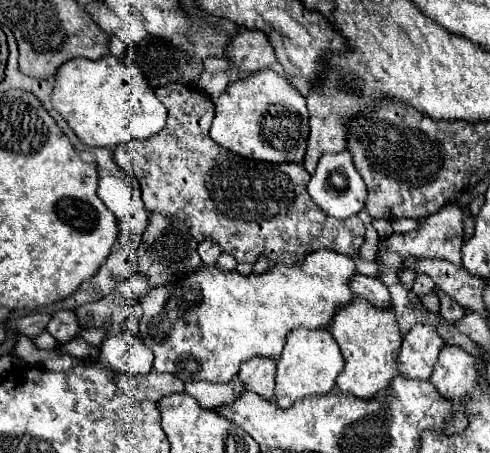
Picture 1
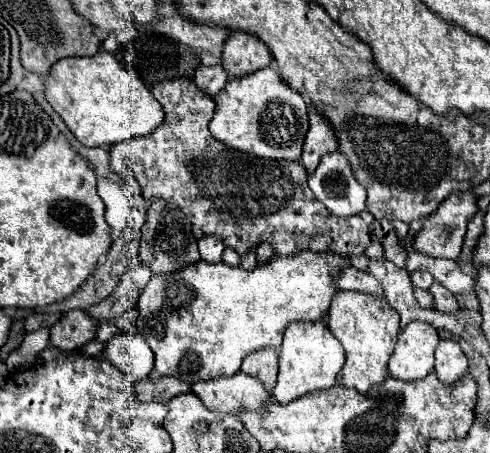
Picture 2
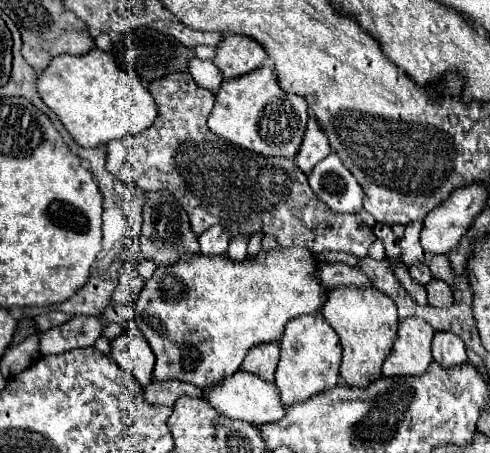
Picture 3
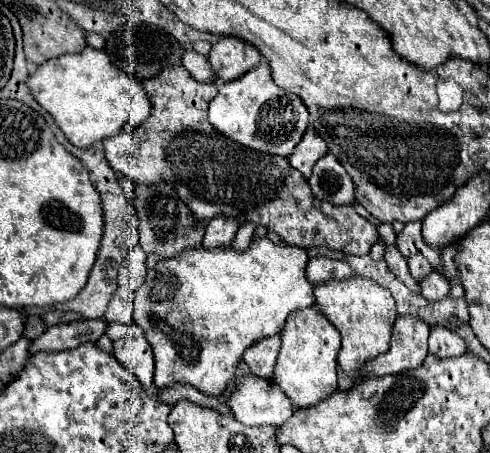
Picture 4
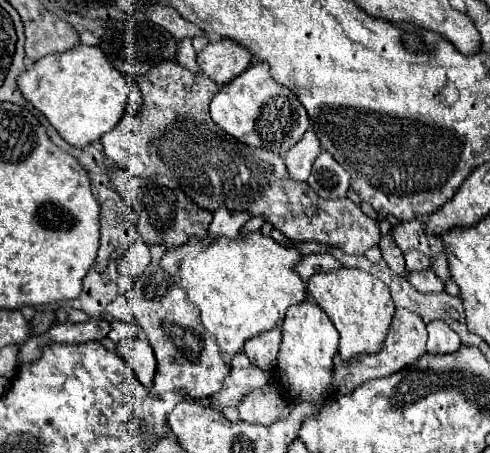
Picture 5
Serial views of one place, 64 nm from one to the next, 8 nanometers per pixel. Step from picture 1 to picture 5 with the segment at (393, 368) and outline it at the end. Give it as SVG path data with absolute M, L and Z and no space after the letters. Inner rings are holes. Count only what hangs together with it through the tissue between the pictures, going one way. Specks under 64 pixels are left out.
M342 268L340 272L316 274L308 282L308 292L340 332L338 354L344 362L362 354L376 354L384 348L384 338L394 316L394 302L382 280L372 278L368 272Z

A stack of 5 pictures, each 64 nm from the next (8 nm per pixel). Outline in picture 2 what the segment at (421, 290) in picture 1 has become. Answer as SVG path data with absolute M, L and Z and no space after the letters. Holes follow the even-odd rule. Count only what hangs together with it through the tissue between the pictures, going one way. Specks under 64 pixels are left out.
M424 270L412 272L410 278L412 278L412 284L414 284L416 288L426 288L426 290L428 290L428 288L434 284L434 278L432 278L428 272L424 272Z

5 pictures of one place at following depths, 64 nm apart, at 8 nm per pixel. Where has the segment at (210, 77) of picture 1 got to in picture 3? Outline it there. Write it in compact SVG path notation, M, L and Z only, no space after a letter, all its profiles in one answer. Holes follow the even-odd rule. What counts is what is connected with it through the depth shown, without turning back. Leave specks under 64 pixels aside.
M192 58L192 62L190 62L190 74L196 80L196 84L200 84L202 88L206 88L206 90L210 90L214 94L220 90L222 82L224 82L222 72L216 68L216 64L212 60Z

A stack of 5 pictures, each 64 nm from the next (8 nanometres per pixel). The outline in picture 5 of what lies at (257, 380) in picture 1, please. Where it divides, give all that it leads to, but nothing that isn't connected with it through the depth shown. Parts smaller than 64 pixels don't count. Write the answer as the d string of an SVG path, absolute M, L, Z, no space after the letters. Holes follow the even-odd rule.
M274 328L272 332L264 332L264 334L248 340L248 344L244 346L244 352L256 368L272 370L276 364L276 354L278 354L280 342L282 342L280 328Z

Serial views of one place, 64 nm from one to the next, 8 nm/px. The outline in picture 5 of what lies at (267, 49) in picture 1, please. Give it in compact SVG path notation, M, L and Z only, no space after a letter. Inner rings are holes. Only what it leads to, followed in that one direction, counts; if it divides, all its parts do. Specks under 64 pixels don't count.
M228 38L218 40L216 44L208 44L200 54L200 68L210 76L218 86L228 84L232 78L240 76L246 68L252 66L252 52Z

